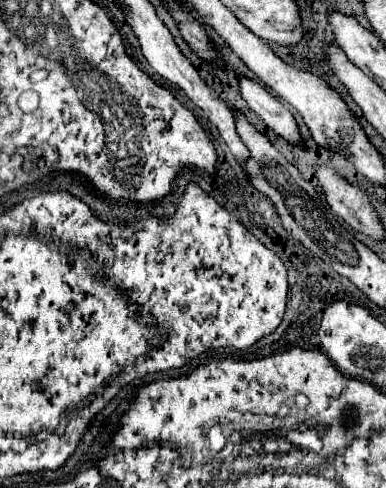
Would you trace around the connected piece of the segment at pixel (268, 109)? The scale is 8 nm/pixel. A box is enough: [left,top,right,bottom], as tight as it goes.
[237,75,303,147]

